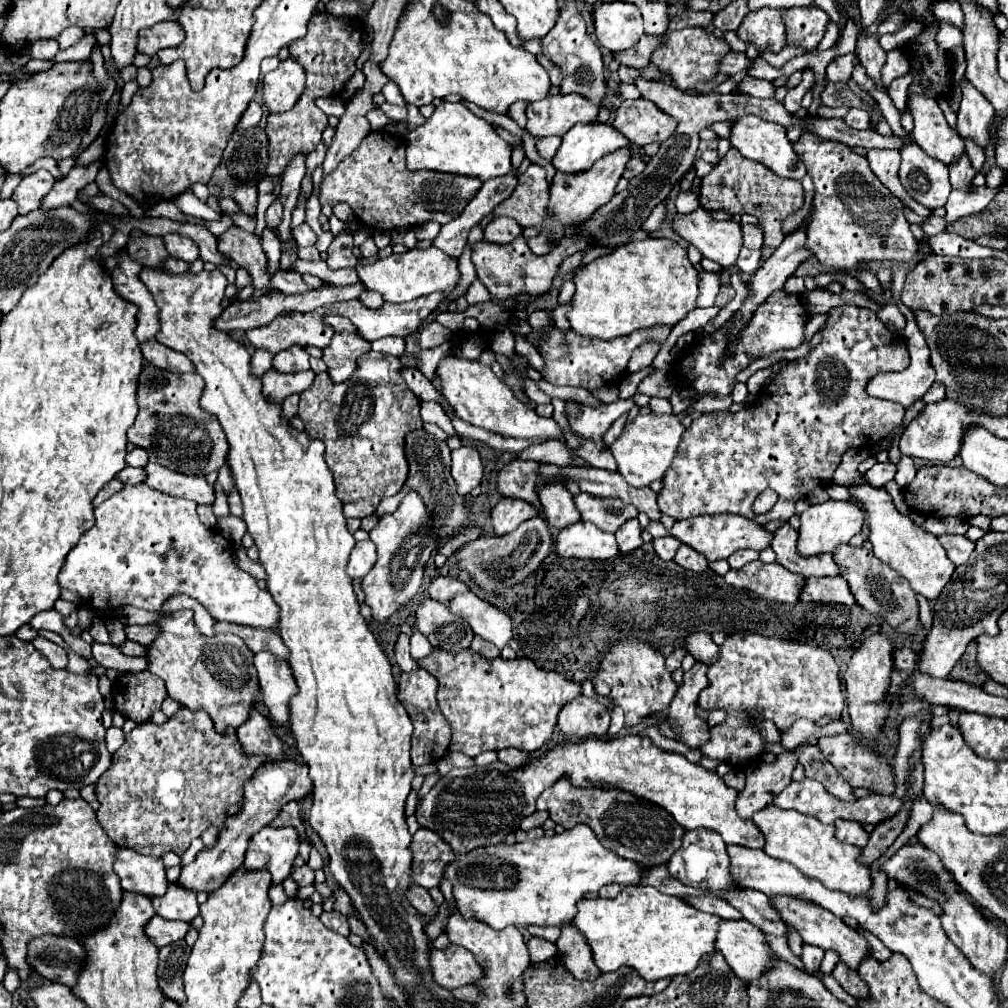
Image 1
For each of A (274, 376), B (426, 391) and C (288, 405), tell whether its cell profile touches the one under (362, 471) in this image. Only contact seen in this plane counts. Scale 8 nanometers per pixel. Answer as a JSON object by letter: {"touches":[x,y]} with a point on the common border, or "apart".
{"A":{"touches":[308,387]},"B":{"touches":[408,385]},"C":{"touches":[298,403]}}

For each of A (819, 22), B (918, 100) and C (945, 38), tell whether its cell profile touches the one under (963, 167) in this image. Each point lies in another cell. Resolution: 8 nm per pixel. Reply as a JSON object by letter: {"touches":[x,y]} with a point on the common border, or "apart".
{"A":"apart","B":{"touches":[956,159]},"C":"apart"}

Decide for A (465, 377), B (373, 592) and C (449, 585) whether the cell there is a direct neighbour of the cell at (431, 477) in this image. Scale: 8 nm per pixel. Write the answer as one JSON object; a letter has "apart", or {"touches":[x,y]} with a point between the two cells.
{"A":"apart","B":{"touches":[425,505]},"C":"apart"}

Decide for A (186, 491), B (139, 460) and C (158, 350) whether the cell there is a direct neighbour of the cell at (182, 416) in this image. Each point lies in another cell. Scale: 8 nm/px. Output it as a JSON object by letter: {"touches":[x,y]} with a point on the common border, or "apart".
{"A":{"touches":[175,470]},"B":{"touches":[144,450]},"C":{"touches":[166,369]}}

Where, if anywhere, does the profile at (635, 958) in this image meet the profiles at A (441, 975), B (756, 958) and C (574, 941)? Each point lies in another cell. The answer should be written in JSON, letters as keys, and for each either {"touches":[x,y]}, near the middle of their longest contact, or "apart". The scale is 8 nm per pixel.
{"A":"apart","B":{"touches":[716,934]},"C":{"touches":[588,947]}}

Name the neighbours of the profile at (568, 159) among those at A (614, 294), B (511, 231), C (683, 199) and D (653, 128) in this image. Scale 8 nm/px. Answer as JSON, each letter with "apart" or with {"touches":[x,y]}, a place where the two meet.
{"A":"apart","B":"apart","C":"apart","D":{"touches":[621,133]}}

